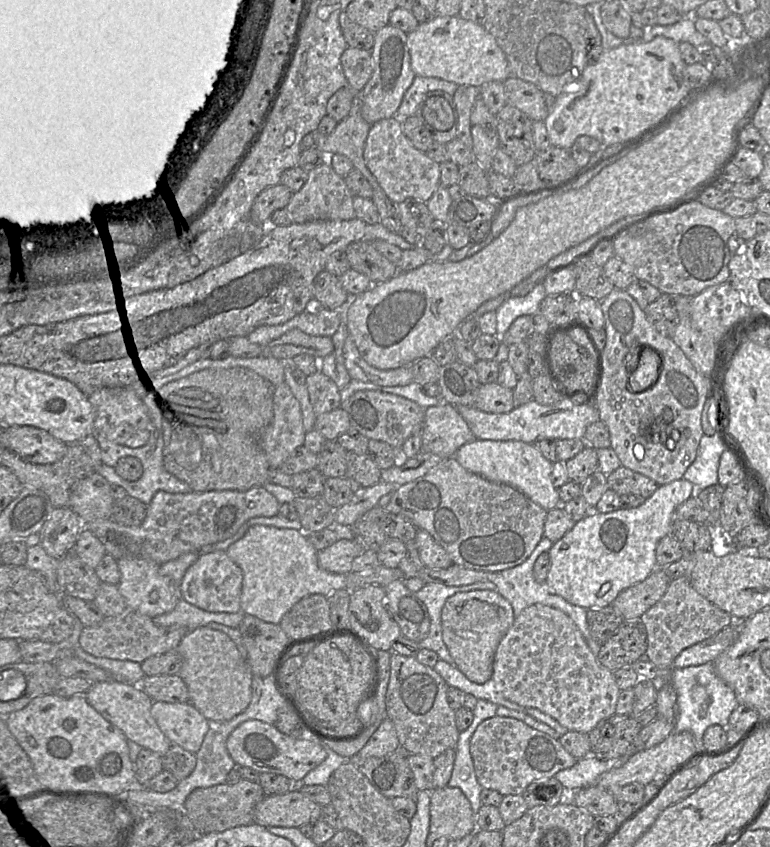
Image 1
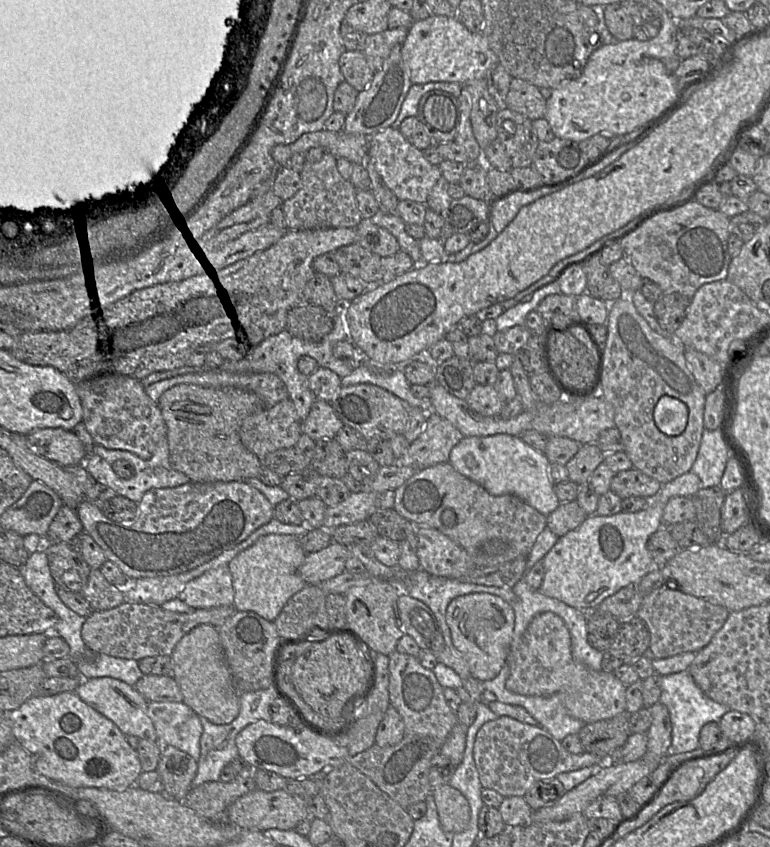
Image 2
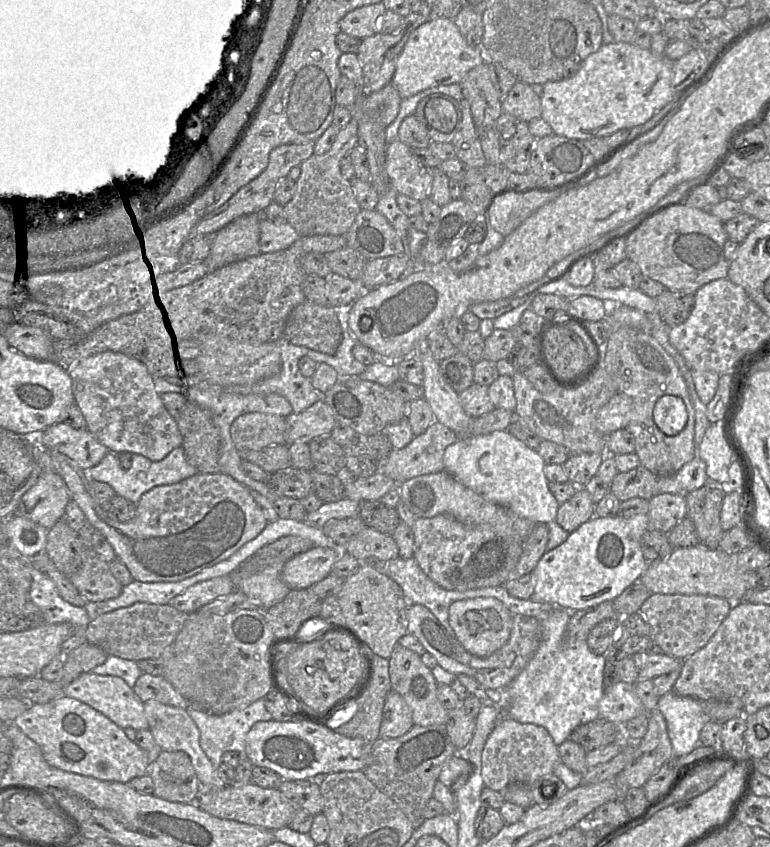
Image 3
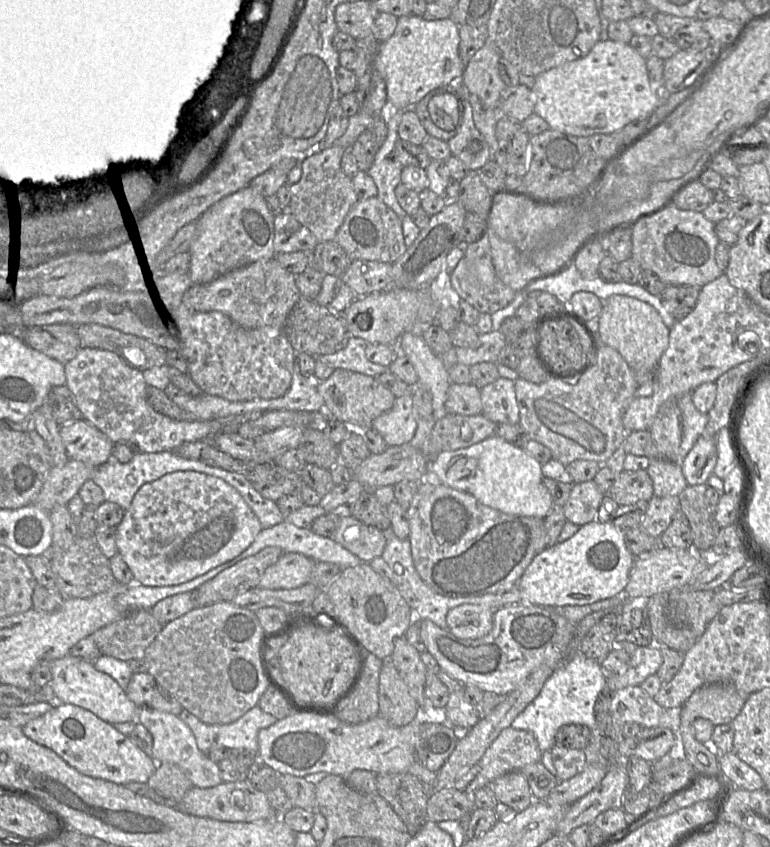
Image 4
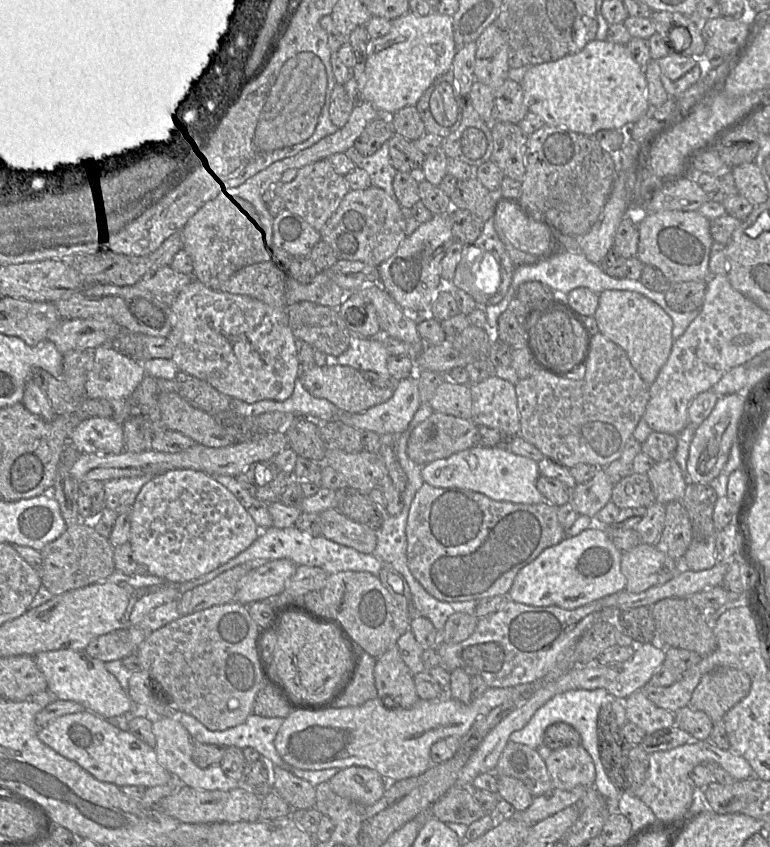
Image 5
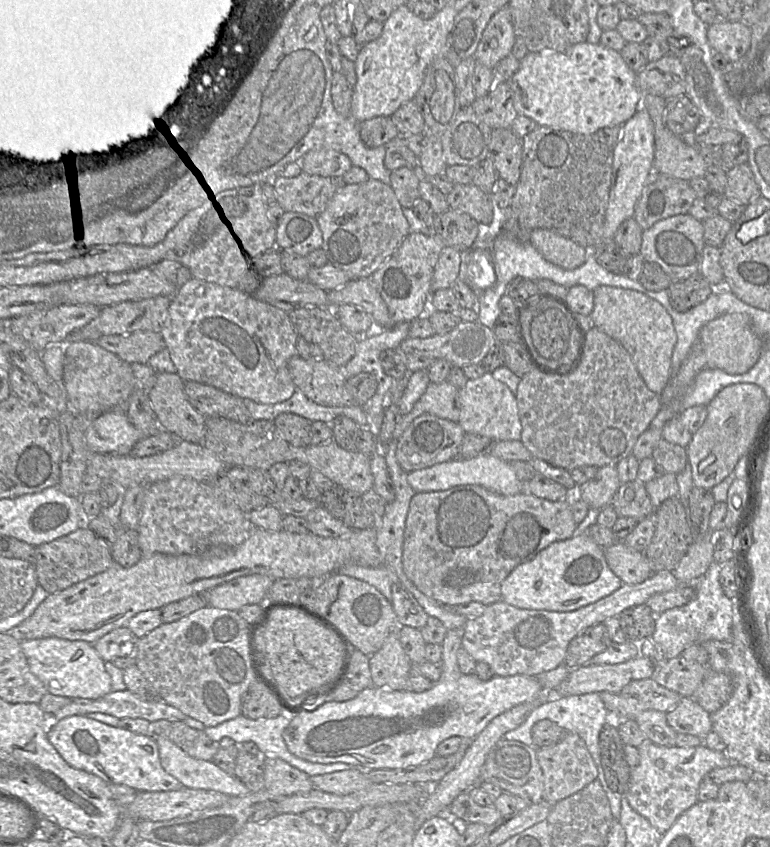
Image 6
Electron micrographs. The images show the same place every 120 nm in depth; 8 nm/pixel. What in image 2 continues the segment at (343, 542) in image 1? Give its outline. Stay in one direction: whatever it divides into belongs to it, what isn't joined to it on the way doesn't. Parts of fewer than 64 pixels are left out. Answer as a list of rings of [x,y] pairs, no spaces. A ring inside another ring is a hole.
[[[332,541],[326,548],[306,554],[300,575],[307,585],[321,585],[344,572],[350,556],[345,545]]]

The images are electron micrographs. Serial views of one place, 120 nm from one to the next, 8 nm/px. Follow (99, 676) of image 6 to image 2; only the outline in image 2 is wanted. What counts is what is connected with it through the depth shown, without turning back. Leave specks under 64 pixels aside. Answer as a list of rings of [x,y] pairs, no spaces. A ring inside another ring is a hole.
[[[98,677],[83,680],[75,692],[87,705],[112,721],[124,735],[158,742],[155,727],[147,713],[149,702],[135,687],[115,678]]]

